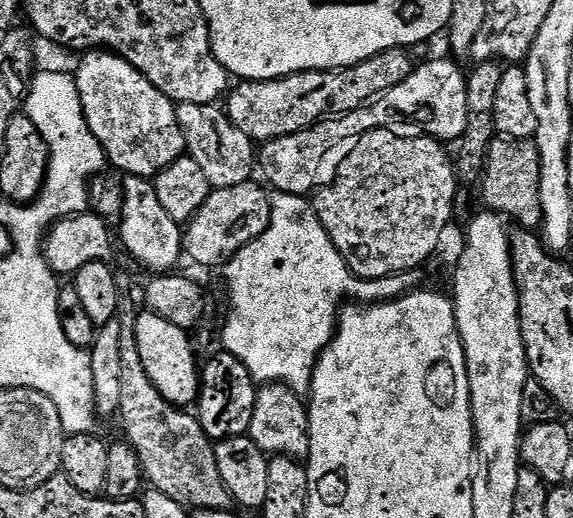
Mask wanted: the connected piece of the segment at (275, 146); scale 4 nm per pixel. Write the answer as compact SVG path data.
M451 61L420 64L413 75L405 79L405 83L397 83L397 87L381 94L374 101L367 102L357 111L318 121L316 125L310 125L308 129L302 129L293 135L262 142L257 153L257 165L261 170L261 177L262 173L264 177L262 180L272 190L281 193L292 193L298 197L310 194L317 167L321 167L325 155L329 155L329 151L333 151L337 143L364 137L374 129L399 127L402 121L407 125L423 125L422 132L426 136L444 143L451 143L454 137L455 140L462 138L467 118L467 77L454 65L456 62Z

